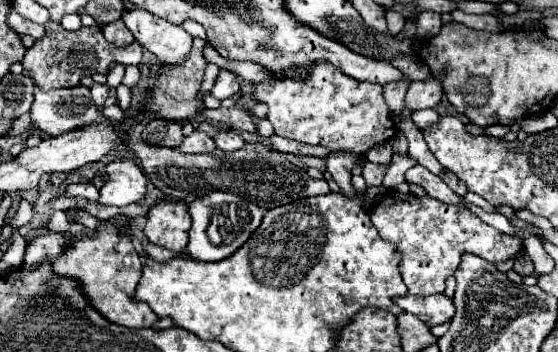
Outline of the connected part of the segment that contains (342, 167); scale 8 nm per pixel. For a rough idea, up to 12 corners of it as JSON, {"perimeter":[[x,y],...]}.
{"perimeter":[[330,152],[326,166],[346,198],[356,196],[352,170],[364,166],[364,154]]}

